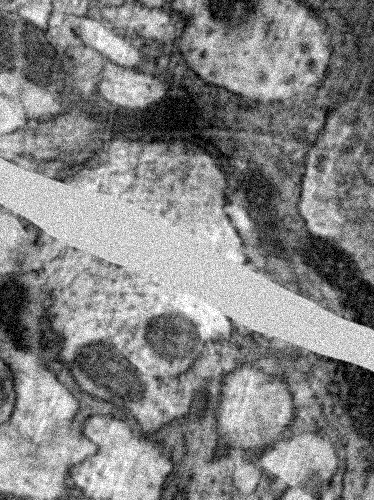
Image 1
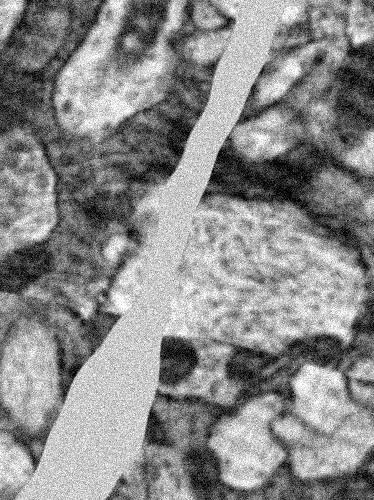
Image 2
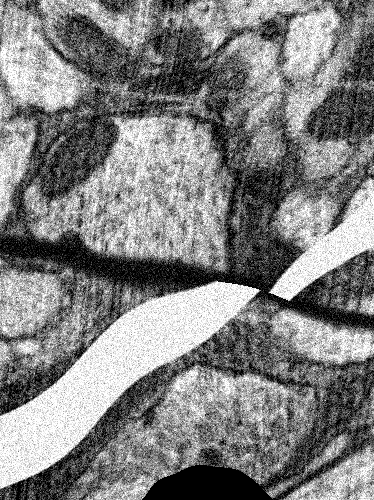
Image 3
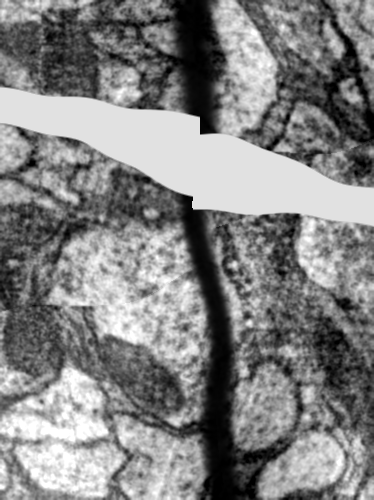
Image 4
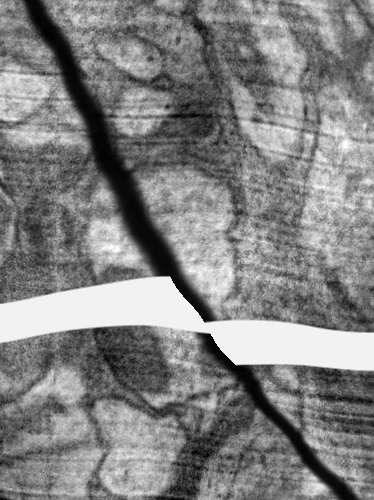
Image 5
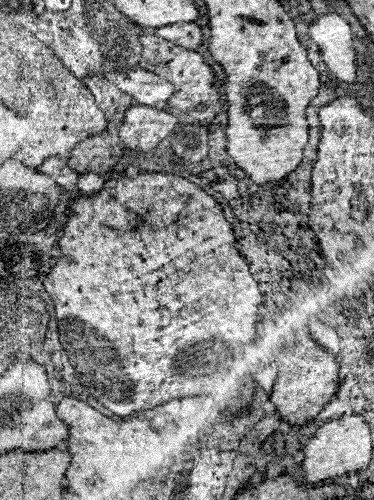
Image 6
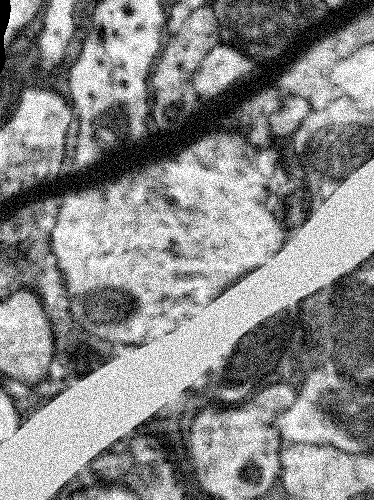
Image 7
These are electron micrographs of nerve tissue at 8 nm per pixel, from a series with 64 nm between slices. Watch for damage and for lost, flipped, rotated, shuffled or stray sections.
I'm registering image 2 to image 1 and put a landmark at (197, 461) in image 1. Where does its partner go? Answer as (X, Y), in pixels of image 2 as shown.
(182, 441)

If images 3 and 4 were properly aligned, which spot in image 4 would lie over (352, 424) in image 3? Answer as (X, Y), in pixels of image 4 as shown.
(330, 78)

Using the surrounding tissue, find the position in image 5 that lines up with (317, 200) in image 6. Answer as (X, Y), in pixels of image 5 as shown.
(316, 190)

